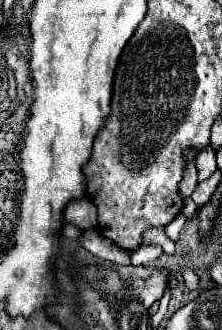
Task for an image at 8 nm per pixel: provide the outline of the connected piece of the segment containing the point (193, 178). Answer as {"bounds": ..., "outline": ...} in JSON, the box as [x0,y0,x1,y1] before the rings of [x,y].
{"bounds":[180,148,198,200],"outline":[[[188,148],[186,154],[184,154],[184,158],[186,158],[186,168],[184,168],[186,172],[184,172],[182,180],[180,180],[180,196],[186,200],[186,198],[192,196],[192,192],[194,192],[194,188],[198,184],[198,174],[196,174],[196,166],[194,166],[196,150]]]}

